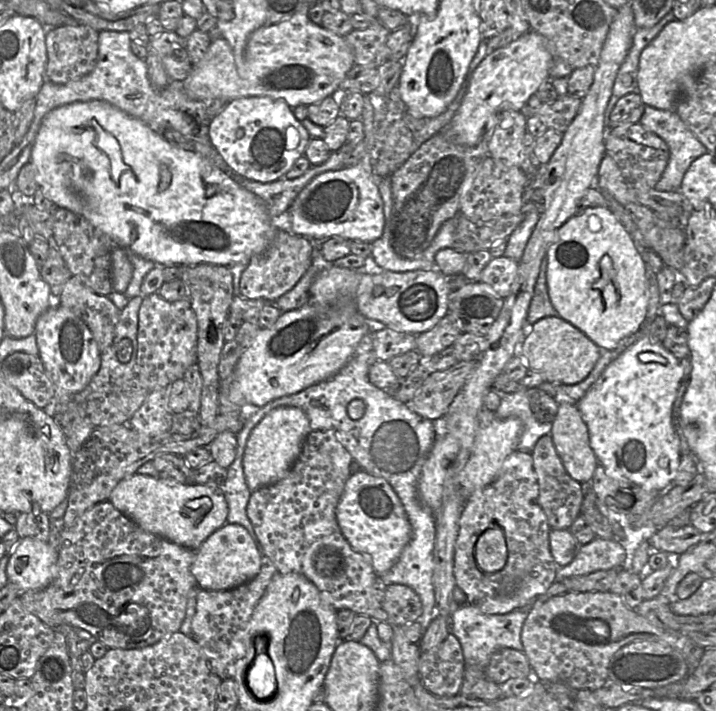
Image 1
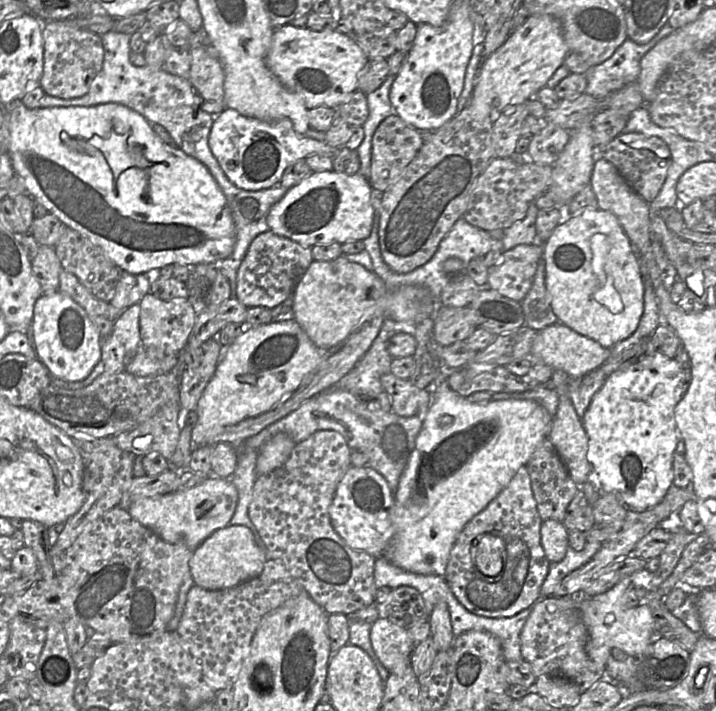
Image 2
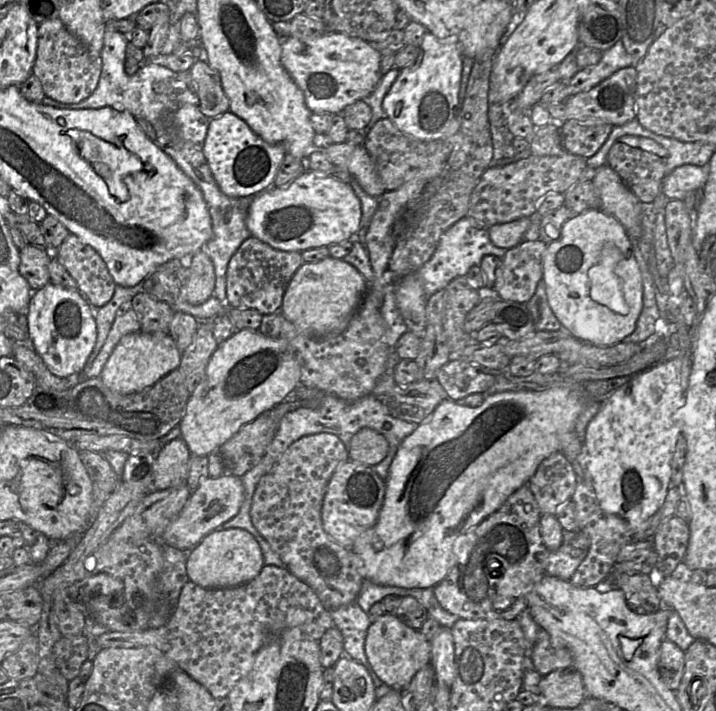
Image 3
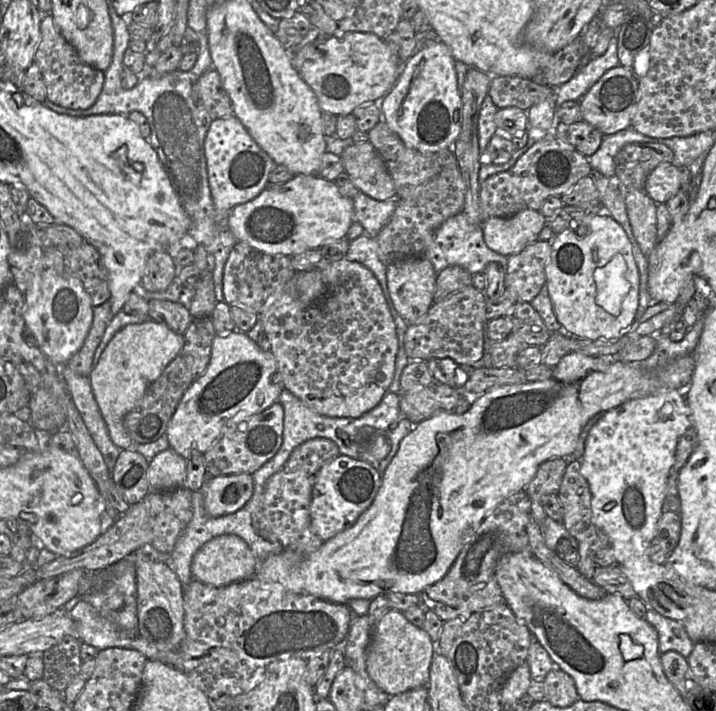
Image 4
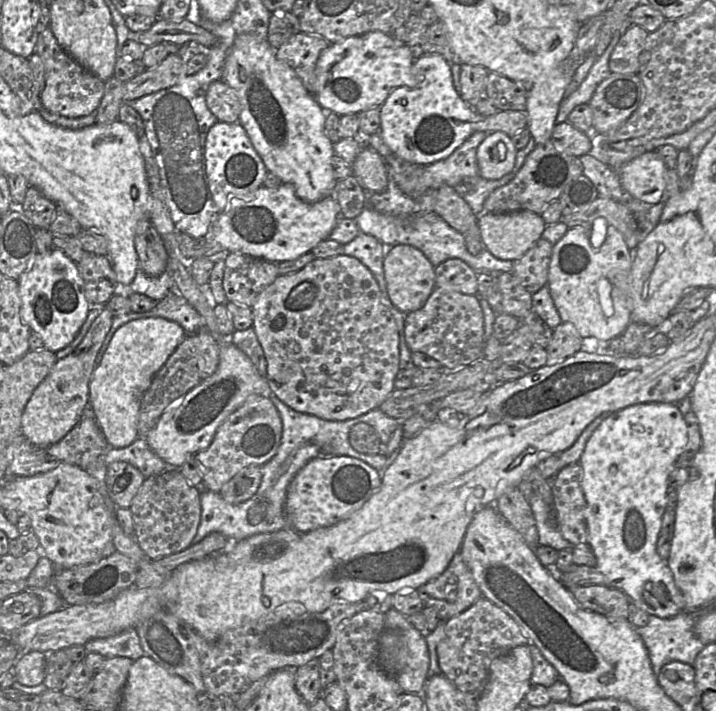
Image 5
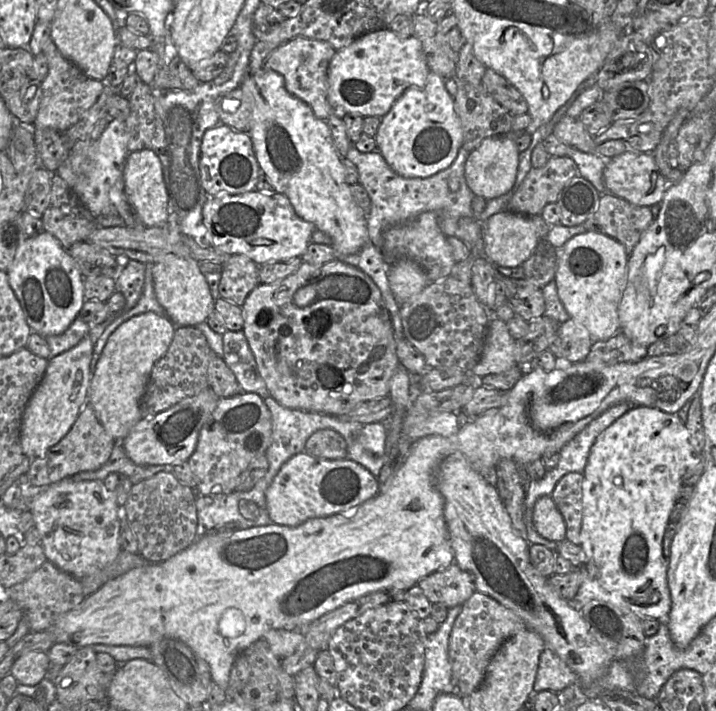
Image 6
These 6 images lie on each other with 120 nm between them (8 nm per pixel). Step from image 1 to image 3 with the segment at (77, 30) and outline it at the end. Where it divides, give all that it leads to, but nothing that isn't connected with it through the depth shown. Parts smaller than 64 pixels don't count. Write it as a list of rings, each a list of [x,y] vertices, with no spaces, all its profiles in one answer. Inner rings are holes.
[[[59,18],[39,25],[37,56],[33,74],[40,80],[46,97],[65,104],[79,103],[95,91],[101,72],[101,56],[92,53]]]

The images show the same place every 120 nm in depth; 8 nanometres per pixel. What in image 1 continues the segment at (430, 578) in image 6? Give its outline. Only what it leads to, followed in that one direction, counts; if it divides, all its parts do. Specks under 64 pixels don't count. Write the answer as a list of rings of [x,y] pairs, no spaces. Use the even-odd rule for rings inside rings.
[[[515,450],[504,460],[496,480],[476,490],[465,502],[455,541],[453,574],[456,586],[467,597],[467,603],[486,614],[506,614],[522,608],[536,596],[544,594],[555,582],[561,566],[550,552],[551,528],[538,496],[539,485],[532,454]]]

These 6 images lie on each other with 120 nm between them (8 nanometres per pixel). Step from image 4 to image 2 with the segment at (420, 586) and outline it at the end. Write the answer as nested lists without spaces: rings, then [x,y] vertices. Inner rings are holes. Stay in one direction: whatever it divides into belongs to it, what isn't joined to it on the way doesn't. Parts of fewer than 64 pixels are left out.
[[[444,368],[444,371],[437,376],[434,380],[434,384],[429,388],[431,405],[423,417],[421,430],[415,439],[414,449],[400,476],[398,487],[393,496],[393,506],[390,509],[390,518],[394,528],[394,535],[389,546],[384,551],[384,555],[382,555],[394,566],[411,573],[422,575],[444,576],[450,551],[464,526],[476,514],[481,512],[508,485],[521,466],[527,465],[537,447],[546,437],[549,437],[551,430],[552,418],[550,414],[535,400],[509,398],[504,400],[491,400],[487,404],[476,404],[449,389],[447,378],[451,372],[453,372],[453,370]]]

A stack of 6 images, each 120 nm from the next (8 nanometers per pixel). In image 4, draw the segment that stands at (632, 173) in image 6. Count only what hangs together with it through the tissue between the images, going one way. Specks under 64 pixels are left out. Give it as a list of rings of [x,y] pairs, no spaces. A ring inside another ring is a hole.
[[[662,162],[648,175],[644,191],[657,204],[666,203],[681,189],[682,167]]]

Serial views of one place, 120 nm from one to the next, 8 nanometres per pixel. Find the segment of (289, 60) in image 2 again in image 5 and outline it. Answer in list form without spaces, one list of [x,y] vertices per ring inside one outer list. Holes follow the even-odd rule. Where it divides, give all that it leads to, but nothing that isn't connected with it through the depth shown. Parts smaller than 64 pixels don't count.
[[[380,31],[351,36],[329,44],[315,68],[315,98],[326,112],[339,116],[380,107],[390,93],[401,86],[414,86],[411,69],[415,58],[404,42]]]

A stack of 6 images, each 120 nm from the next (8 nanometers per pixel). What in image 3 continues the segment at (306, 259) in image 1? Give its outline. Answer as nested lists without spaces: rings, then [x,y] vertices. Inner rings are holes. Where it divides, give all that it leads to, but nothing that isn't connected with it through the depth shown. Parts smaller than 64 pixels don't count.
[[[255,237],[247,238],[228,264],[226,303],[232,308],[256,309],[262,315],[280,312],[287,286],[302,264],[301,252],[277,250]]]

